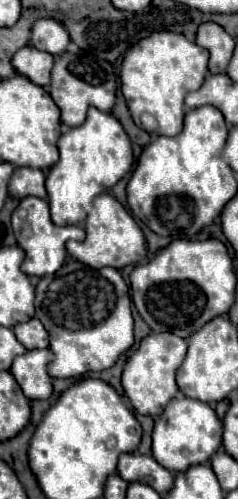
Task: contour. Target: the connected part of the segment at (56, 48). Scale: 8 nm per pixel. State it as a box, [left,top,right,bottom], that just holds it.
[31,19,69,55]

